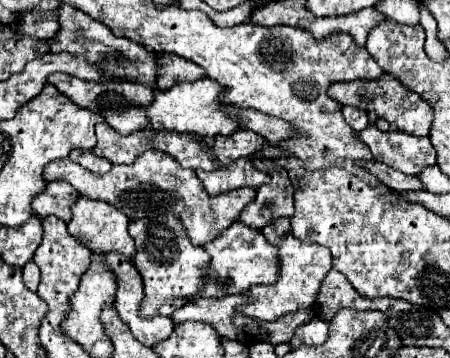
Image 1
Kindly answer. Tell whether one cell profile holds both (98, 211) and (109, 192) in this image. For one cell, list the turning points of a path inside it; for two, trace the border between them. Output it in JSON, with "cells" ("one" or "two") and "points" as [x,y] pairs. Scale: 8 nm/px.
{"cells":"two","points":[[79,195],[87,196],[88,198],[94,200],[108,202],[108,204],[112,204],[112,206],[119,208],[131,221]]}

